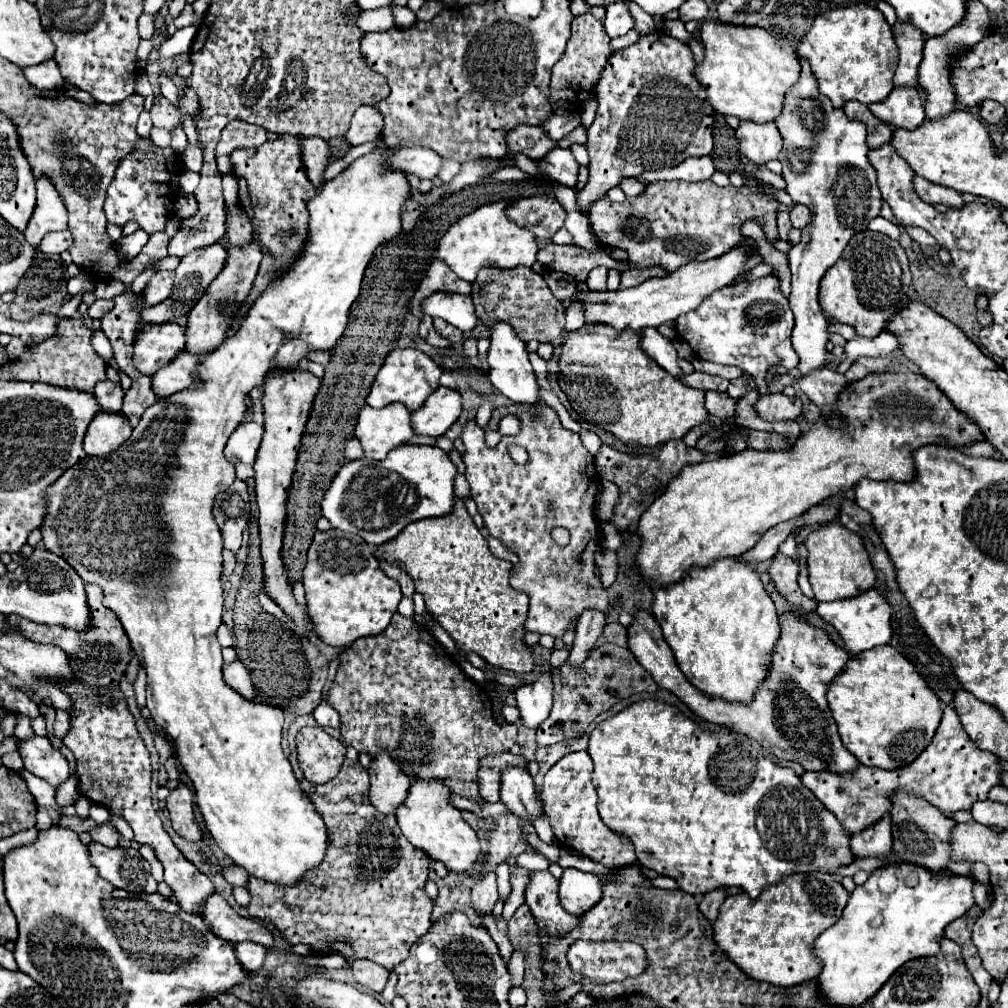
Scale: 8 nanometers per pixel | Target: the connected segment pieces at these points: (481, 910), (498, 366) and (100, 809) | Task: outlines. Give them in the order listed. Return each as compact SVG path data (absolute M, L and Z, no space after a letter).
M486 873L476 885L472 887L472 907L478 917L490 915L494 905L498 901L498 891L496 891L496 873Z
M494 321L494 323L484 323L484 329L490 333L490 349L488 349L488 377L492 385L502 391L508 399L514 403L538 403L538 383L534 369L528 361L528 349L526 343L516 335L516 331L506 323L506 321Z
M92 803L92 807L90 807L90 817L92 817L98 825L102 825L102 823L106 823L106 821L110 819L110 813L108 813L108 809L104 809L104 805Z

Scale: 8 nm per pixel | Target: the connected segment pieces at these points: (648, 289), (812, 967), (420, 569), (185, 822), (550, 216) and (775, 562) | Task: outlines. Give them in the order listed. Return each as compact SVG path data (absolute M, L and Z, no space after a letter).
M746 237L740 245L732 247L728 253L716 257L714 261L692 261L688 265L682 265L668 277L652 277L632 289L584 291L578 295L578 301L582 301L586 307L586 323L606 323L616 331L622 331L624 327L630 327L634 331L640 331L644 327L658 327L664 321L676 321L676 317L696 309L714 291L732 285L754 255L758 255L756 241Z
M794 873L786 881L764 889L756 901L746 893L726 897L712 925L714 937L724 953L750 977L784 987L798 985L822 971L824 965L814 953L814 941L838 921L846 903L846 889L830 873Z
M456 497L452 511L444 517L428 517L406 525L394 539L386 541L376 549L376 559L404 569L414 579L416 591L424 597L428 611L442 625L442 629L456 641L460 651L464 653L474 651L488 665L504 667L514 673L528 673L534 669L534 659L530 655L530 649L522 643L526 633L524 631L526 593L520 593L510 587L508 577L512 563L504 559L496 559L490 553L488 541L474 525L462 499Z
M178 781L178 787L172 789L166 799L166 809L170 811L170 821L172 821L174 831L188 841L198 841L202 839L202 831L194 817L192 797L194 795L188 789L188 785L184 781Z
M538 195L510 201L506 217L518 227L536 233L536 239L550 239L564 225L566 211L556 197Z
M776 553L770 561L768 567L768 575L770 581L774 583L776 591L796 609L796 611L804 611L804 613L812 613L818 607L816 599L806 597L800 587L798 587L798 565L794 559Z

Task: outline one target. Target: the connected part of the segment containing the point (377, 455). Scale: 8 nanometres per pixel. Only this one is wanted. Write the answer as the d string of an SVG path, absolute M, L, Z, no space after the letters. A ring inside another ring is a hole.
M392 403L382 409L364 405L354 431L354 435L362 441L364 457L380 461L394 447L408 443L416 435L410 417L412 411L400 403Z

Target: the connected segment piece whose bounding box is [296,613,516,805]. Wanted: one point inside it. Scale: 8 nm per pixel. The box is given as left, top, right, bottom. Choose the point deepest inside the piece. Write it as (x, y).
(398, 692)

